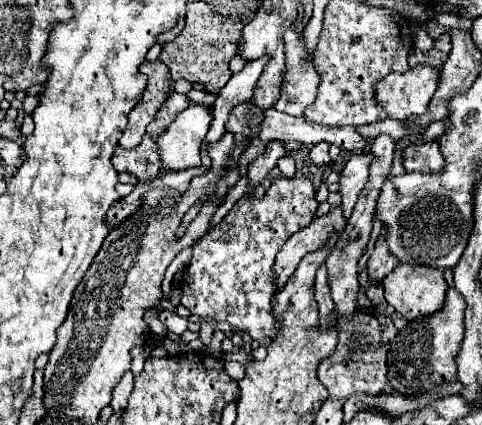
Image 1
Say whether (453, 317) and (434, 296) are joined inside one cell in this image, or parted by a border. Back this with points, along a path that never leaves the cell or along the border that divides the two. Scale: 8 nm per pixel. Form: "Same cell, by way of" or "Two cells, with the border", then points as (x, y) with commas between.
Two cells, with the border (408, 321), (418, 321), (418, 319), (426, 318), (431, 316), (431, 314), (440, 313), (443, 309), (448, 290), (444, 271)

